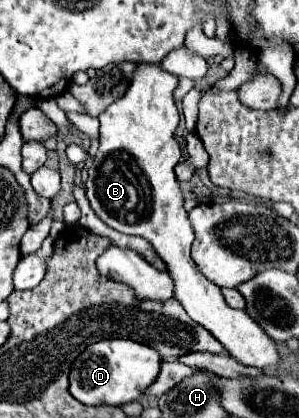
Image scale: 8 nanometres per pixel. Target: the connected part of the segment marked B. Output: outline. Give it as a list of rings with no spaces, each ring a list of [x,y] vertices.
[[[157,63],[137,65],[125,97],[117,99],[99,115],[101,145],[85,181],[87,199],[109,227],[127,235],[145,237],[157,249],[159,257],[169,265],[167,273],[175,283],[175,297],[187,315],[203,325],[233,359],[263,371],[277,369],[281,355],[275,341],[243,309],[225,305],[219,287],[203,277],[189,255],[193,229],[183,209],[183,195],[173,171],[181,159],[181,147],[173,139],[173,131],[179,125],[179,111],[173,101],[175,87],[177,75],[163,73]]]

